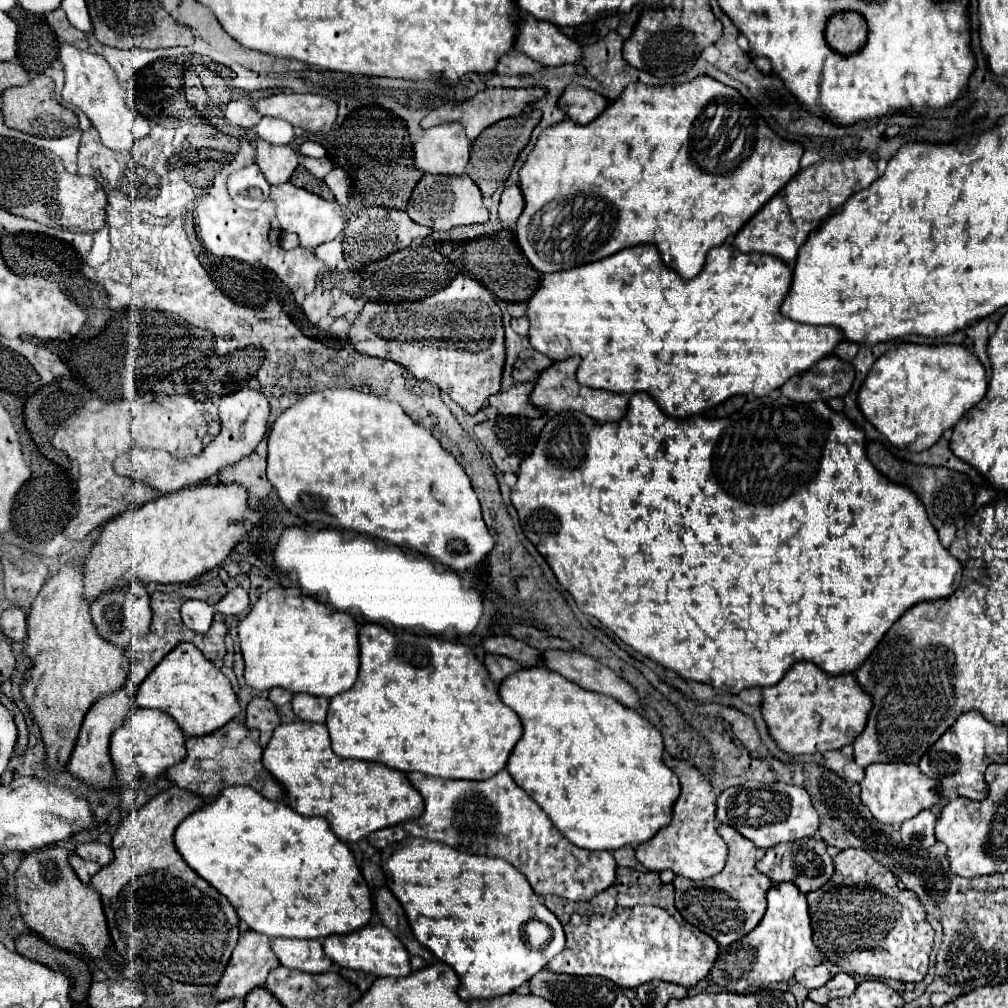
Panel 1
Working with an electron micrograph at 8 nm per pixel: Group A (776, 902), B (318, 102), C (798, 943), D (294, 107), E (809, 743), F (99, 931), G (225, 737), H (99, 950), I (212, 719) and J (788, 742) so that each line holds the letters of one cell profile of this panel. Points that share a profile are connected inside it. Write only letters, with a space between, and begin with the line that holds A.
A C
B D
E J
F H
G
I

